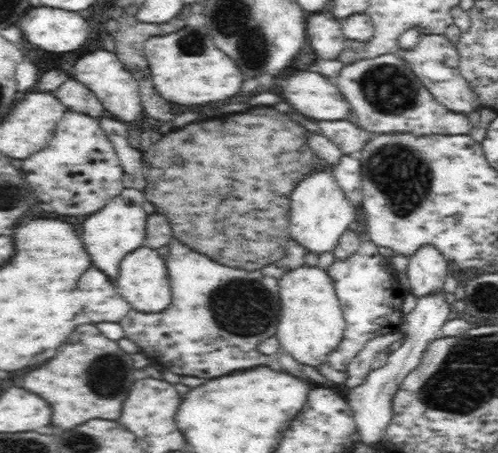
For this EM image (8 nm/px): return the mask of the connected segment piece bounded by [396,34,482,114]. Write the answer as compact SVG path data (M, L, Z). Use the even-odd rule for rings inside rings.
M421 34L413 47L407 49L398 47L396 54L404 59L410 70L413 70L418 80L436 97L436 100L448 109L468 114L472 109L482 107L477 94L460 74L456 47L443 34Z

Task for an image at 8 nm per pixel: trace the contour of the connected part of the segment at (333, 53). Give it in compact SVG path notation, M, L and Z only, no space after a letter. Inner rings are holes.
M327 10L314 12L306 18L307 46L316 52L318 58L336 59L347 39L342 32L341 20Z

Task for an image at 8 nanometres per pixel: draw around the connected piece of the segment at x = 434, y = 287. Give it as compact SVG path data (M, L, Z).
M422 245L409 258L404 271L408 276L411 292L422 297L442 289L448 276L448 262L434 245Z

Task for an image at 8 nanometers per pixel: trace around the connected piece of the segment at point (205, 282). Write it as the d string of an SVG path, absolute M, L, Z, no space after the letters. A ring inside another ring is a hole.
M173 237L169 245L168 255L165 256L171 286L169 306L158 313L140 313L132 308L119 323L124 328L126 337L140 344L152 363L166 366L180 376L187 374L202 376L202 378L212 378L212 376L228 374L232 370L268 364L268 360L262 360L262 354L256 352L256 344L276 334L280 316L278 304L281 274L304 265L306 251L312 254L308 264L316 265L324 270L327 270L328 265L335 259L333 251L312 252L293 237L288 238L286 254L282 258L257 269L232 268L232 266L218 263L204 253L182 243L178 237Z

